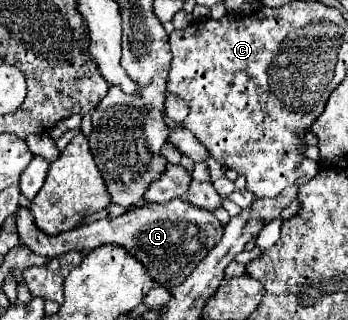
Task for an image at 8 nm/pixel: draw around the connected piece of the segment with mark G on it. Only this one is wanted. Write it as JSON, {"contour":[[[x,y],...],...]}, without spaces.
{"contour":[[[180,198],[164,204],[136,208],[134,212],[122,214],[118,218],[108,216],[104,220],[78,226],[76,230],[58,236],[48,236],[42,230],[36,230],[36,224],[32,222],[32,212],[26,206],[20,206],[16,210],[16,228],[24,246],[34,250],[34,254],[48,258],[56,258],[70,250],[86,252],[102,244],[120,244],[148,268],[150,276],[158,284],[164,284],[168,288],[184,282],[184,278],[188,278],[188,272],[192,272],[196,264],[208,254],[208,250],[212,250],[212,246],[222,238],[222,226],[214,214],[208,214],[208,210],[200,210]]]}

